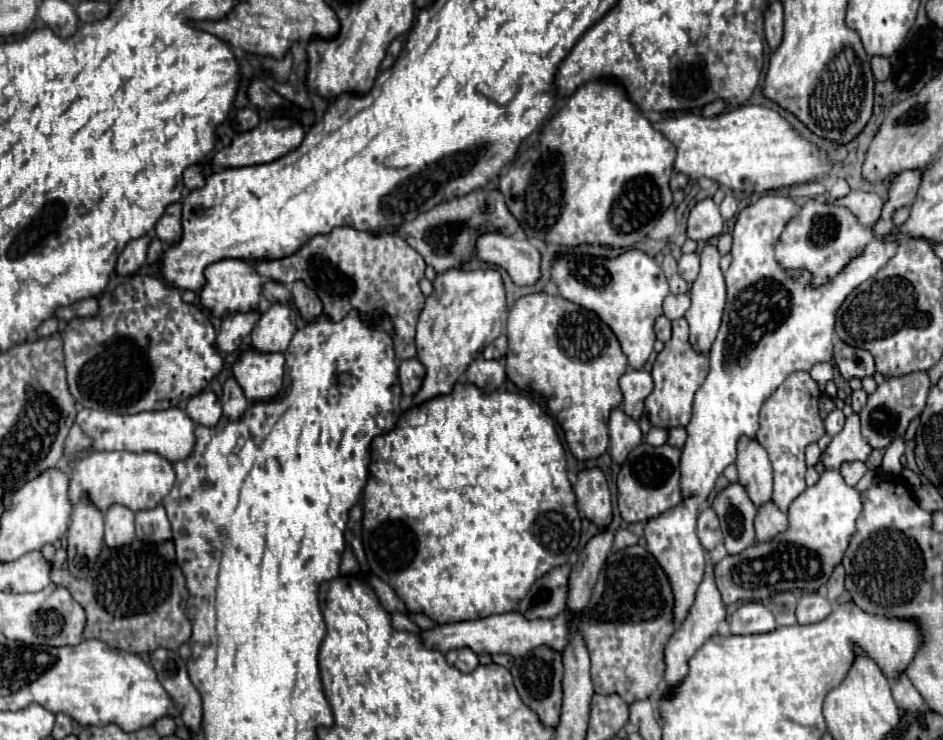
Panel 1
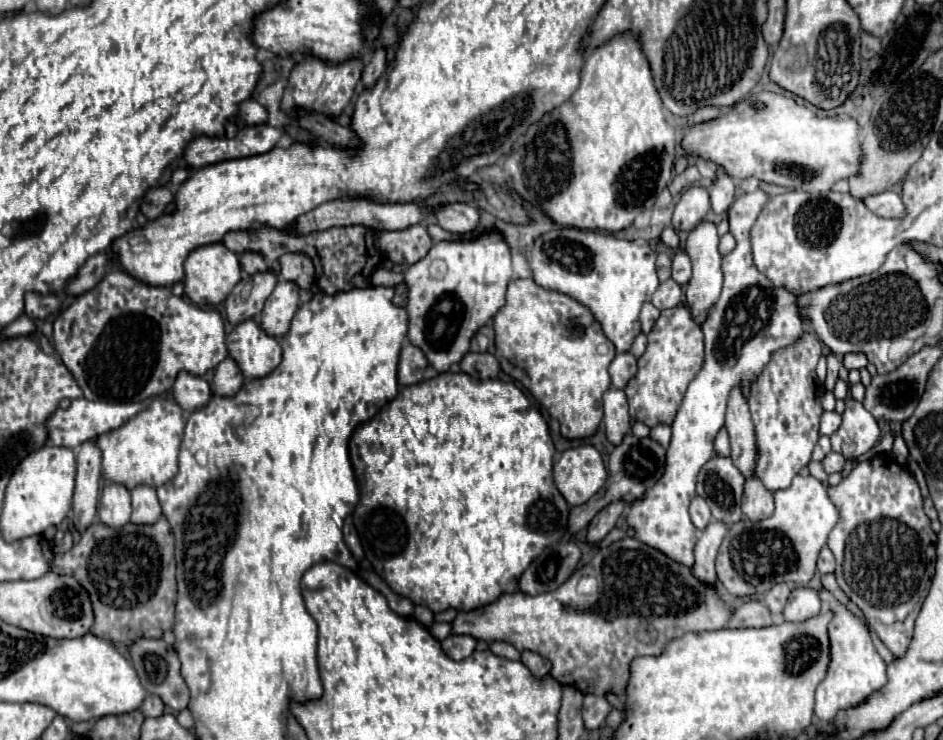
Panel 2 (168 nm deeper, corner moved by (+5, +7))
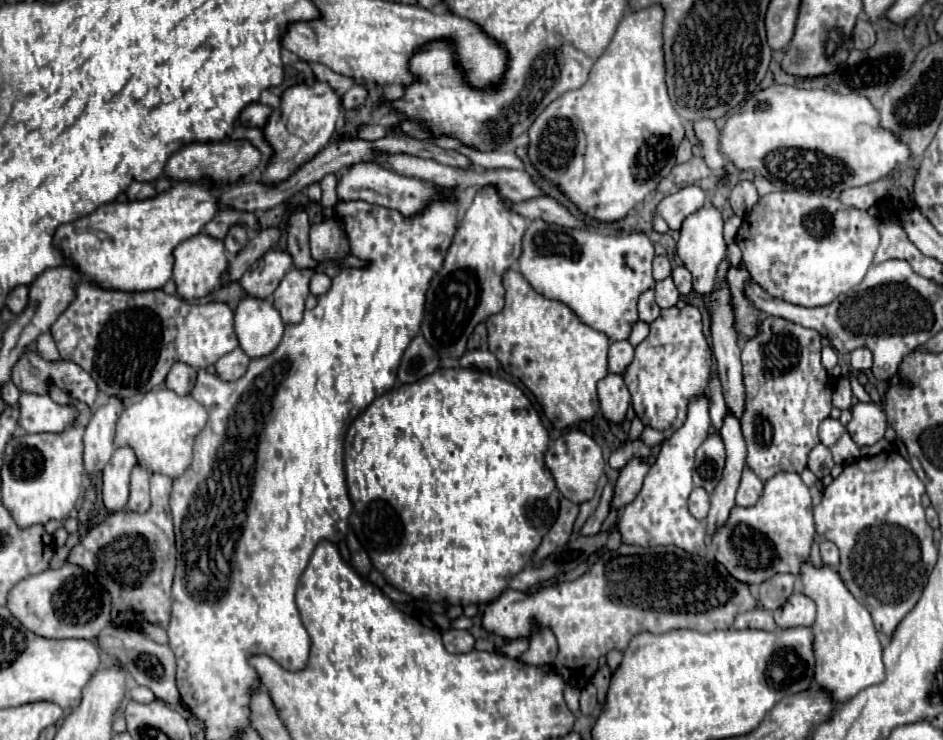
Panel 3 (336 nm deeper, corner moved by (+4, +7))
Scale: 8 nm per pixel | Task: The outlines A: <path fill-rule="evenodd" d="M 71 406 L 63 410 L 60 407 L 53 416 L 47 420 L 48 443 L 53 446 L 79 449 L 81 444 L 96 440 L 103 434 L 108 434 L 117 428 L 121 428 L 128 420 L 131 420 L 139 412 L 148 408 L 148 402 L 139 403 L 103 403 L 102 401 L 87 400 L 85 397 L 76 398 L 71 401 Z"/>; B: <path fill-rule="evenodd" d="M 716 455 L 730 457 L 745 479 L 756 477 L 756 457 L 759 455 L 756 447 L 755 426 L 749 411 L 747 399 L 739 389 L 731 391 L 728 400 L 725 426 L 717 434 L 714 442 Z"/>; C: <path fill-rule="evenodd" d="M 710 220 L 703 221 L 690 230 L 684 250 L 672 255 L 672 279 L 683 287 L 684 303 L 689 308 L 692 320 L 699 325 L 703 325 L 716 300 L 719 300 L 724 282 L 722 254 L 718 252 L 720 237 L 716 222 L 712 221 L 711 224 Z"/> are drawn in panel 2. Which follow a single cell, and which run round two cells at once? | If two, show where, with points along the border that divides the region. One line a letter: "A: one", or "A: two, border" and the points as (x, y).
A: one
B: two, border (724, 426), (729, 438), (730, 456)
C: two, border (683, 250), (691, 262), (691, 275), (684, 289)

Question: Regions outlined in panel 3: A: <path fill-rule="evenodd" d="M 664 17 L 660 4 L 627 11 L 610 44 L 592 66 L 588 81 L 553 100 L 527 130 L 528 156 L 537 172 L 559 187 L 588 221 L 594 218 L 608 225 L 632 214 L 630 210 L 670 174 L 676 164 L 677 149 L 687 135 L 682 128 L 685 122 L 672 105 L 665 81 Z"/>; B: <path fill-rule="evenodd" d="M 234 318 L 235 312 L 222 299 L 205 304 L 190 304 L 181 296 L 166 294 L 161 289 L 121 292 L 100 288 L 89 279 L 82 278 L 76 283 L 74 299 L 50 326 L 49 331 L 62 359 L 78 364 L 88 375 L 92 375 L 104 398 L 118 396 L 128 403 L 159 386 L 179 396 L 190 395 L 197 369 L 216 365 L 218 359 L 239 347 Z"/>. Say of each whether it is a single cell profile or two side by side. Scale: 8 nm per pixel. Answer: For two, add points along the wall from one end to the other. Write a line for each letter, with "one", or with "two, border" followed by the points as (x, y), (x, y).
A: one
B: two, border (196, 369), (184, 361), (176, 361), (167, 371), (162, 382), (163, 385)

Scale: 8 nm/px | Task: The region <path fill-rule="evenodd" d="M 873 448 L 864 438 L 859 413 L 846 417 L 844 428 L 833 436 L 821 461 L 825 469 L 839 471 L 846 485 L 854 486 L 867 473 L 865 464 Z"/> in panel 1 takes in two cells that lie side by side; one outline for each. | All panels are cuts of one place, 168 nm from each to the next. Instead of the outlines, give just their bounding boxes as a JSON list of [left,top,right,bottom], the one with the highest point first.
[[821,413,873,469],[837,461,869,486]]

